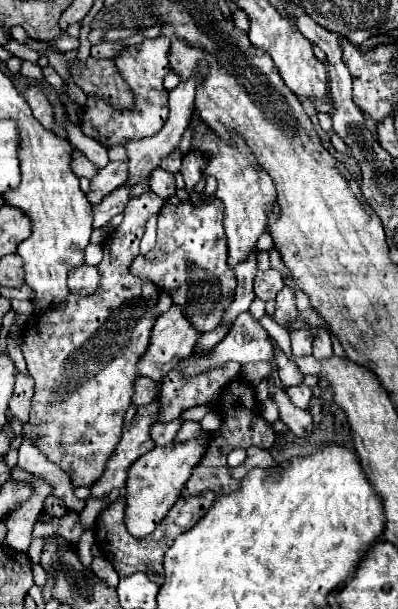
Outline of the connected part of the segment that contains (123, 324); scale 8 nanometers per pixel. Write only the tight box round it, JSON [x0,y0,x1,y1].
[22,190,164,486]

